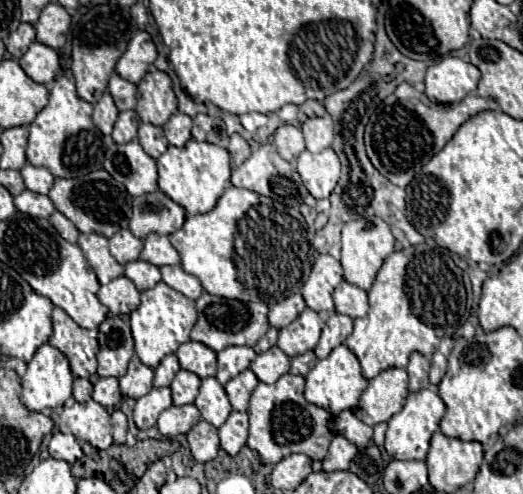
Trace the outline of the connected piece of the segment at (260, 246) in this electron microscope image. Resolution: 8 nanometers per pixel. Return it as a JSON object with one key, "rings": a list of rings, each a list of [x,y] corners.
{"rings":[[[229,186],[225,190],[225,194],[219,198],[217,206],[211,212],[187,216],[183,228],[173,232],[169,240],[181,256],[183,270],[187,274],[197,276],[209,294],[235,298],[241,302],[263,300],[269,306],[273,306],[275,302],[291,294],[297,294],[311,272],[309,242],[303,234],[303,216],[293,208],[275,204],[267,196],[255,194],[251,190],[235,188],[235,186]]]}

